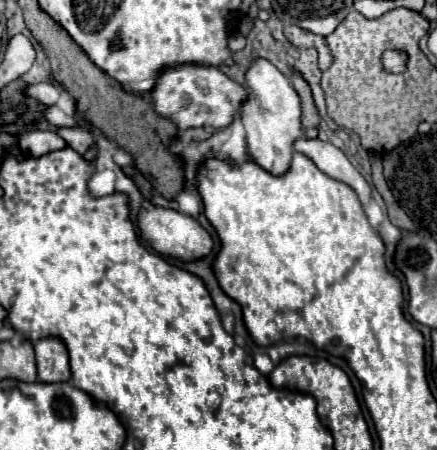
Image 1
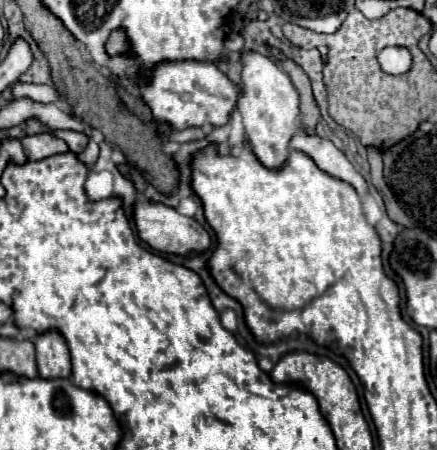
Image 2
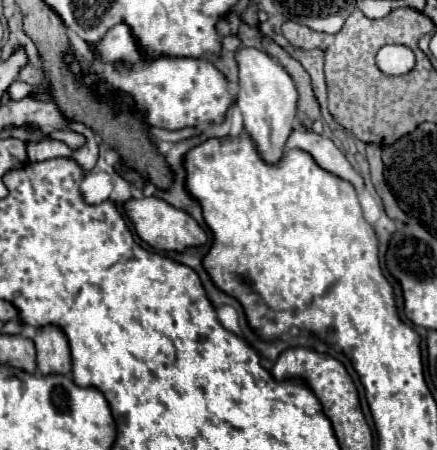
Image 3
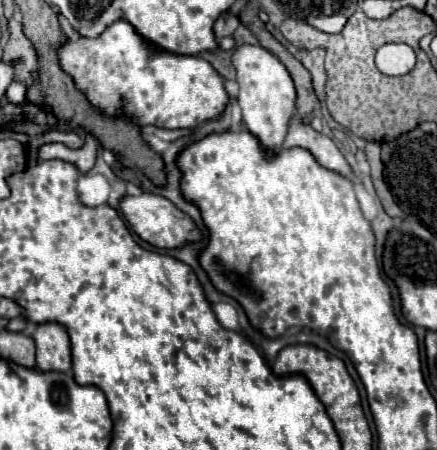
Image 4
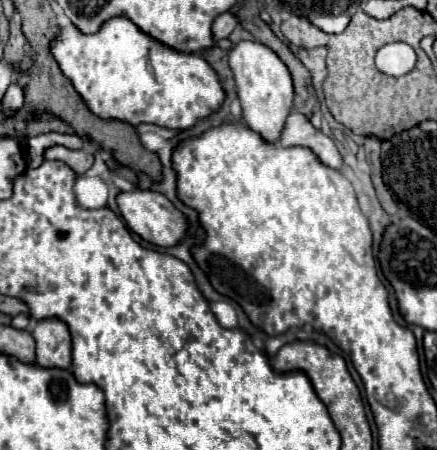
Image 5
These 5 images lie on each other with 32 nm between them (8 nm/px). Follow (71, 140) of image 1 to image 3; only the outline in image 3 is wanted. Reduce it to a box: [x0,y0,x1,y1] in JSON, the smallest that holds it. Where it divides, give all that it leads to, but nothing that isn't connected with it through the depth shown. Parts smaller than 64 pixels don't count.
[48,130,86,150]

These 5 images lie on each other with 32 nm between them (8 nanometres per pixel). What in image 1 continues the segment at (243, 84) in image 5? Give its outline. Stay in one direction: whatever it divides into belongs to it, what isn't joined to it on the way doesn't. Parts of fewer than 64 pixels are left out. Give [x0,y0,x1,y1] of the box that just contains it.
[242,58,302,176]

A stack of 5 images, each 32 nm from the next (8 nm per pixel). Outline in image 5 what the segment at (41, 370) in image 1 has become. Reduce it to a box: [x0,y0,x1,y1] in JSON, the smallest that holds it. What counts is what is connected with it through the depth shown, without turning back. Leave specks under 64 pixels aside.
[32,318,70,368]

